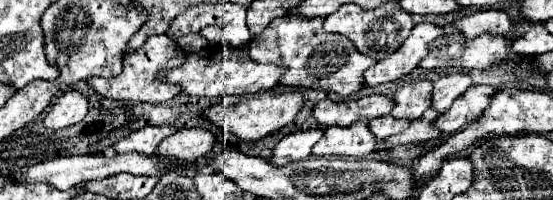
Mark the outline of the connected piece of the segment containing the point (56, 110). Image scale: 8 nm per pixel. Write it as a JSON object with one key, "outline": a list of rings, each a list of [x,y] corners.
{"outline":[[[71,89],[71,91],[61,93],[53,101],[43,123],[49,129],[63,129],[63,127],[83,121],[85,115],[87,115],[87,97],[83,97],[79,91]]]}

